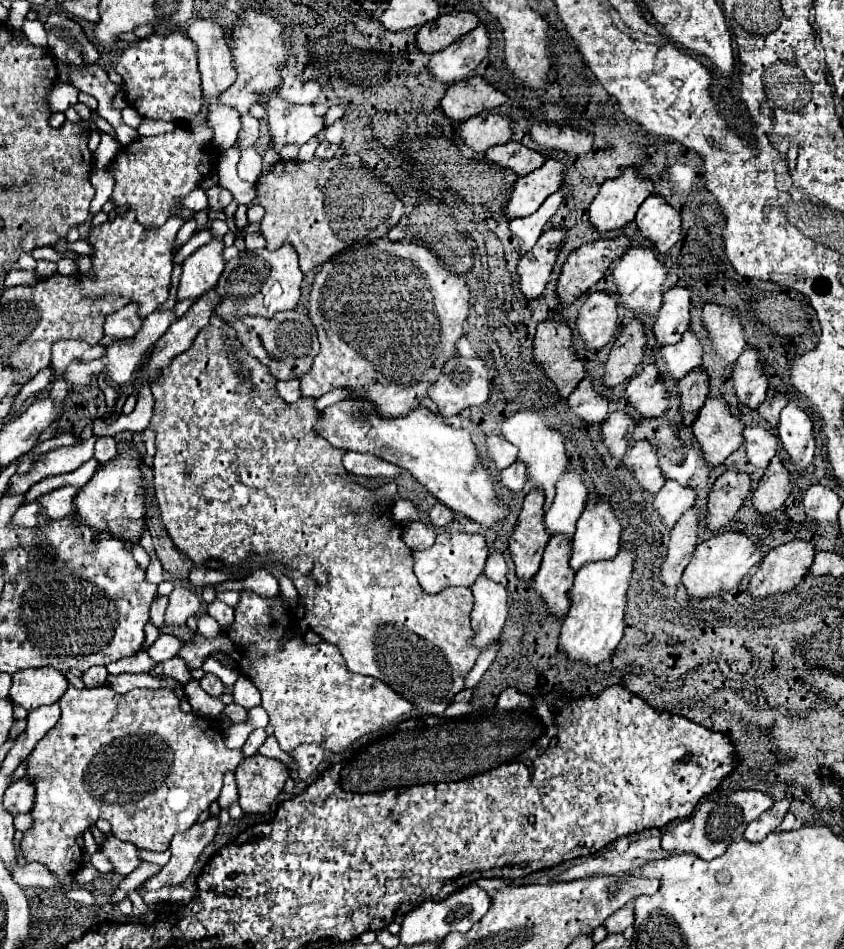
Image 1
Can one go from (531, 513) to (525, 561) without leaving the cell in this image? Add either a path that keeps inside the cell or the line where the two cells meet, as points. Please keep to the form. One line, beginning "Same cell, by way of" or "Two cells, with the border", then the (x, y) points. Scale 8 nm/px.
Same cell, by way of (531, 534)

